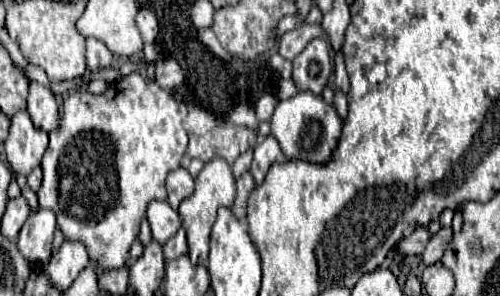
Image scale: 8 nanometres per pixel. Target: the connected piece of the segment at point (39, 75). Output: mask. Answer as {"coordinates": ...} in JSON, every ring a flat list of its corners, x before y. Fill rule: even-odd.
{"coordinates":[[28,64,26,68,22,68,22,74,28,78,28,80,36,80,36,82,40,82,42,86,46,86,46,88,50,88,50,80,48,80,48,76,46,76,46,72,40,68,40,66,34,66,34,64]]}

